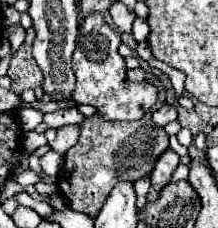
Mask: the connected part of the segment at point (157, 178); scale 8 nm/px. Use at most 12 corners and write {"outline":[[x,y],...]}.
{"outline":[[170,148],[154,164],[148,200],[160,196],[180,158]]}

